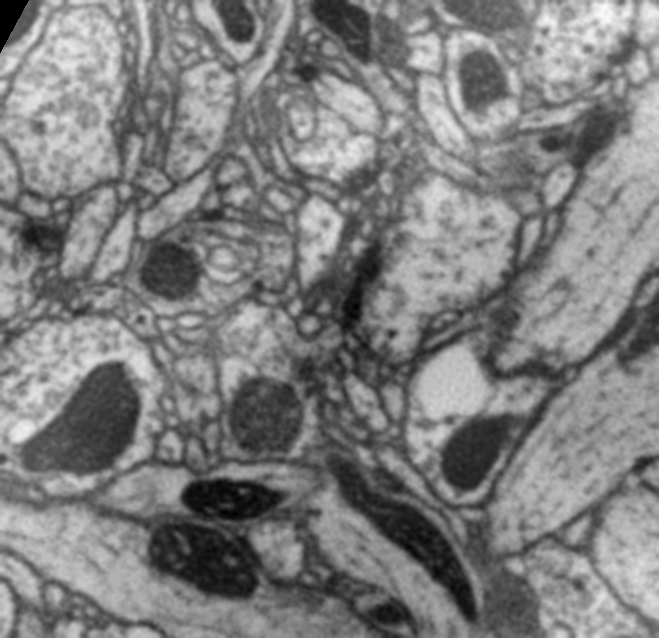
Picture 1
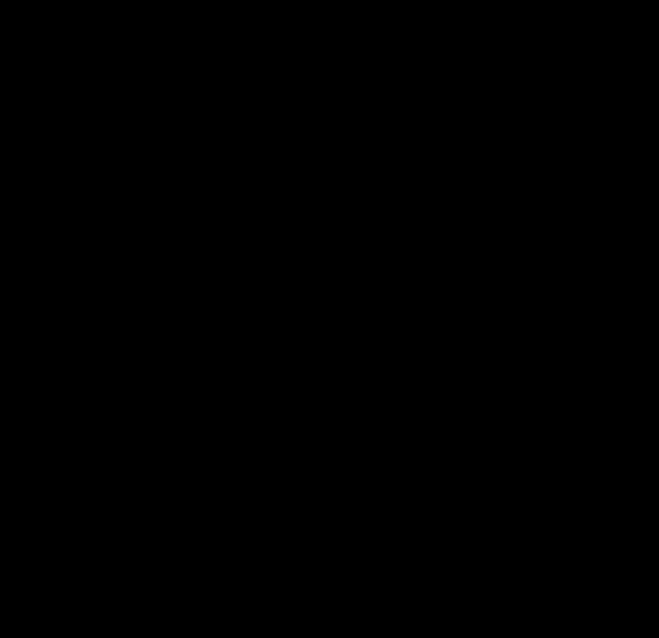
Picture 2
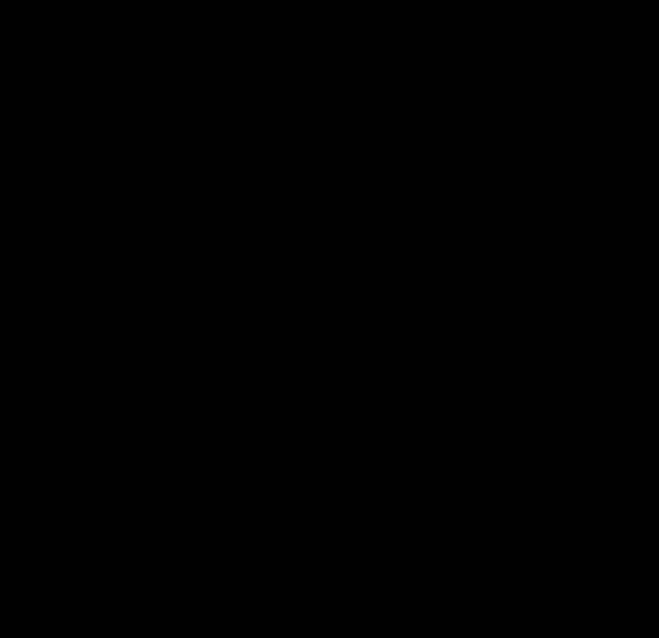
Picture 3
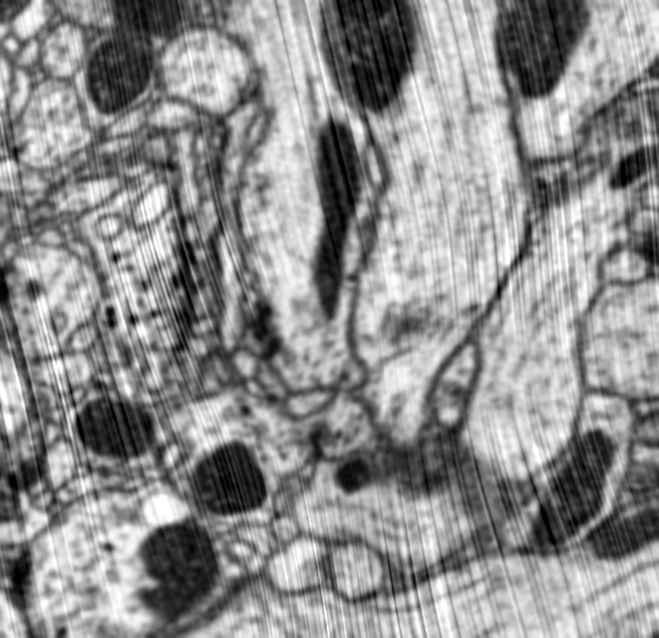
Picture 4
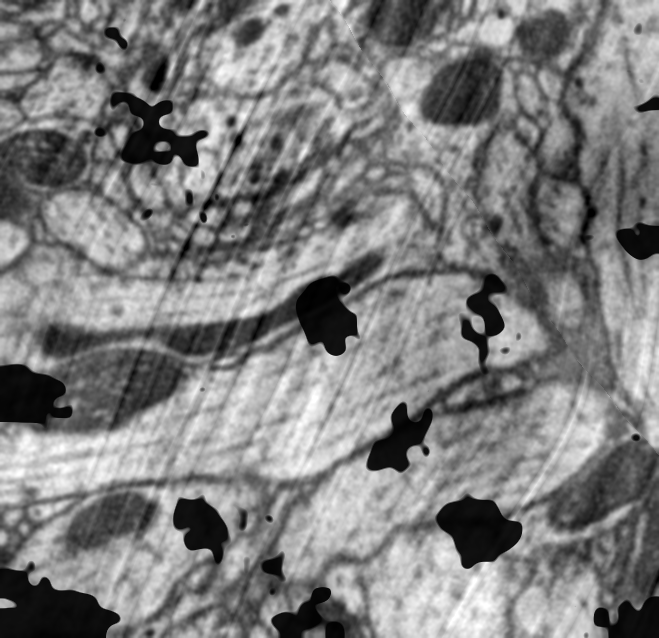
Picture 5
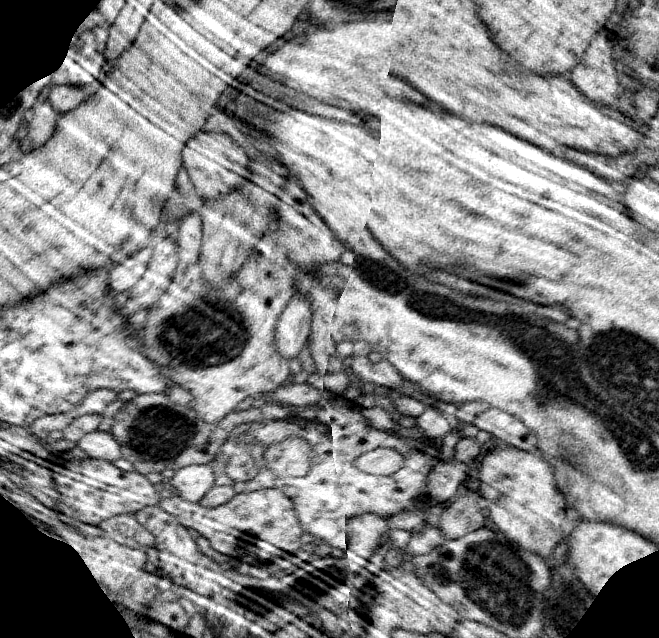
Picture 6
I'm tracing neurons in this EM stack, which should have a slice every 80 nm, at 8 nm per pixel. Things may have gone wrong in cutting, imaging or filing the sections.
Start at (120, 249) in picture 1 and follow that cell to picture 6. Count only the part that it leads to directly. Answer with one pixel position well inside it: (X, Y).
(99, 444)

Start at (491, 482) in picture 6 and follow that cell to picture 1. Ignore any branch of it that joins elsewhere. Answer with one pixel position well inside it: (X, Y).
(482, 87)

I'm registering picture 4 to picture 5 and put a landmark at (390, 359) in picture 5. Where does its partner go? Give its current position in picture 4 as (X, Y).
(425, 320)

